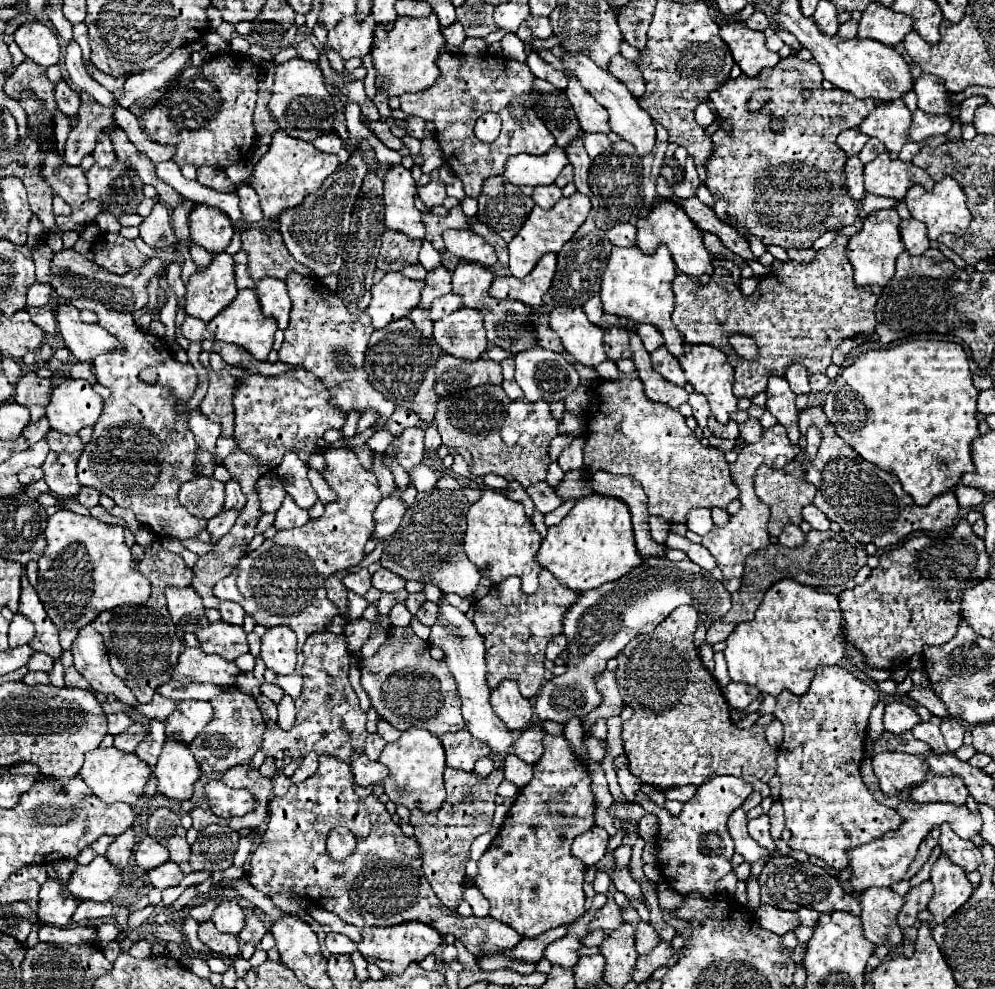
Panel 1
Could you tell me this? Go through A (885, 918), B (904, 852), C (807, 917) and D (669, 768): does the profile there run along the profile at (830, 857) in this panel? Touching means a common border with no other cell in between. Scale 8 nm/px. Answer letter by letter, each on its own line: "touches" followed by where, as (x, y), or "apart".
A: apart
B: touches (870, 842)
C: apart
D: touches (776, 761)

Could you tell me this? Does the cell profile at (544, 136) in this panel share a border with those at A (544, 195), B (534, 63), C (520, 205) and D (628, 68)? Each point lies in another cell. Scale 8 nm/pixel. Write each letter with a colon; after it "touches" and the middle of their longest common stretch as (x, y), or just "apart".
A: apart
B: touches (531, 70)
C: touches (485, 181)
D: apart

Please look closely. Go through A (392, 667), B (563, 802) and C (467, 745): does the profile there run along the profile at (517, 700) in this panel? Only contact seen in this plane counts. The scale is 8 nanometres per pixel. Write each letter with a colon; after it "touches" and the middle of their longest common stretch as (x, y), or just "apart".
A: apart
B: apart
C: apart

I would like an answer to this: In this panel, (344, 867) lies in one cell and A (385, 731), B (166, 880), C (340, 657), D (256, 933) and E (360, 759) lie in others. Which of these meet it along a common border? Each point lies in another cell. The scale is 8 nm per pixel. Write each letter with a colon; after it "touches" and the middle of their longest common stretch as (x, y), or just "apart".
A: apart
B: apart
C: touches (334, 757)
D: apart
E: touches (351, 772)

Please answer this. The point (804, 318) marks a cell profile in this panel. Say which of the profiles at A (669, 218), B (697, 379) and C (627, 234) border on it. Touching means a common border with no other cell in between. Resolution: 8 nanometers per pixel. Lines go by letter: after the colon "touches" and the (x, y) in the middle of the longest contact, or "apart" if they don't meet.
A: touches (695, 278)
B: touches (726, 357)
C: apart

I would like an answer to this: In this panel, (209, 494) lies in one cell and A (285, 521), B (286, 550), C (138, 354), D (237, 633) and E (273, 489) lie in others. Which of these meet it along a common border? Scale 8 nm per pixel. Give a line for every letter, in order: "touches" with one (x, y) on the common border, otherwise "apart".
A: apart
B: apart
C: touches (184, 506)
D: apart
E: apart

